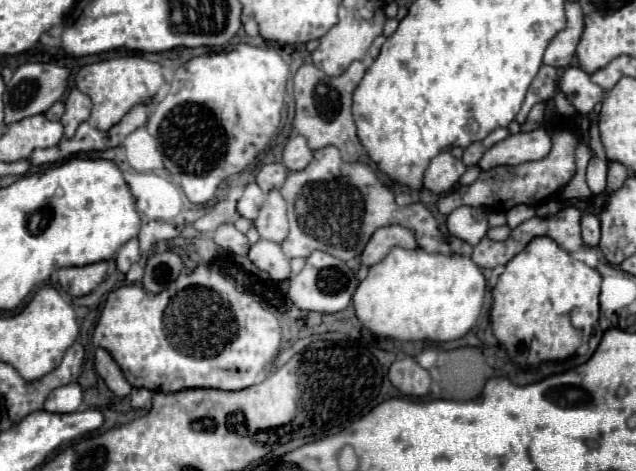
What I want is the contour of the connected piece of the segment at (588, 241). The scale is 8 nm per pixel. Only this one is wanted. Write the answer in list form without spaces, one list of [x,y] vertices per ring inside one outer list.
[[[583,215],[583,219],[581,219],[581,233],[583,233],[585,245],[591,245],[591,247],[599,245],[601,223],[599,223],[597,215]]]

